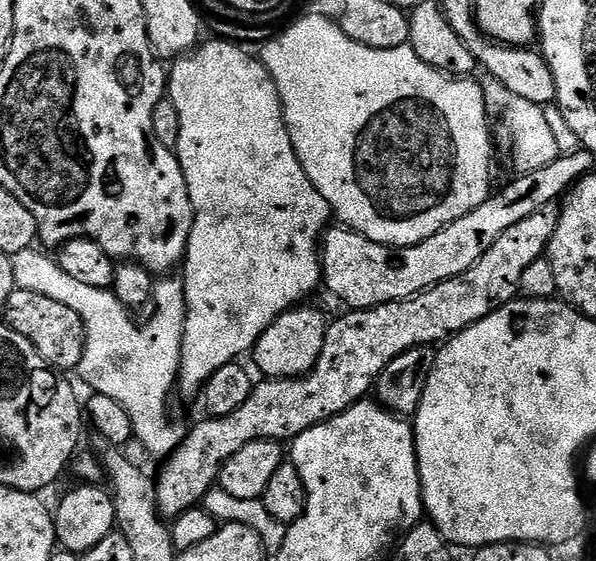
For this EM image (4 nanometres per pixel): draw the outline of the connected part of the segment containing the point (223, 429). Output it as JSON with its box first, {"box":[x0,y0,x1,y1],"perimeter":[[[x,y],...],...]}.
{"box":[155,206,559,520],"perimeter":[[[556,206],[544,207],[539,213],[531,213],[531,217],[523,217],[519,225],[511,225],[467,273],[459,273],[459,277],[443,281],[435,285],[430,291],[422,295],[416,295],[413,299],[404,299],[394,303],[384,303],[378,307],[368,307],[365,311],[356,309],[346,310],[342,319],[337,319],[325,328],[325,340],[323,349],[319,353],[319,361],[315,361],[312,371],[299,379],[265,379],[258,382],[253,388],[251,397],[235,413],[227,413],[227,417],[211,419],[202,418],[202,423],[190,426],[185,433],[185,440],[173,450],[160,464],[161,472],[155,475],[155,488],[157,491],[157,509],[166,520],[178,519],[182,513],[198,506],[204,500],[205,494],[218,482],[221,467],[243,445],[254,441],[271,439],[274,441],[292,441],[299,437],[299,433],[307,433],[320,423],[326,423],[328,419],[334,419],[339,413],[343,413],[352,403],[360,403],[365,395],[374,390],[377,379],[403,353],[407,353],[416,347],[433,347],[444,344],[446,341],[458,335],[460,331],[467,330],[471,325],[483,321],[491,313],[498,311],[503,305],[512,303],[518,298],[517,290],[523,272],[531,266],[531,261],[542,258],[549,250],[549,242],[557,228],[559,211]]]}

